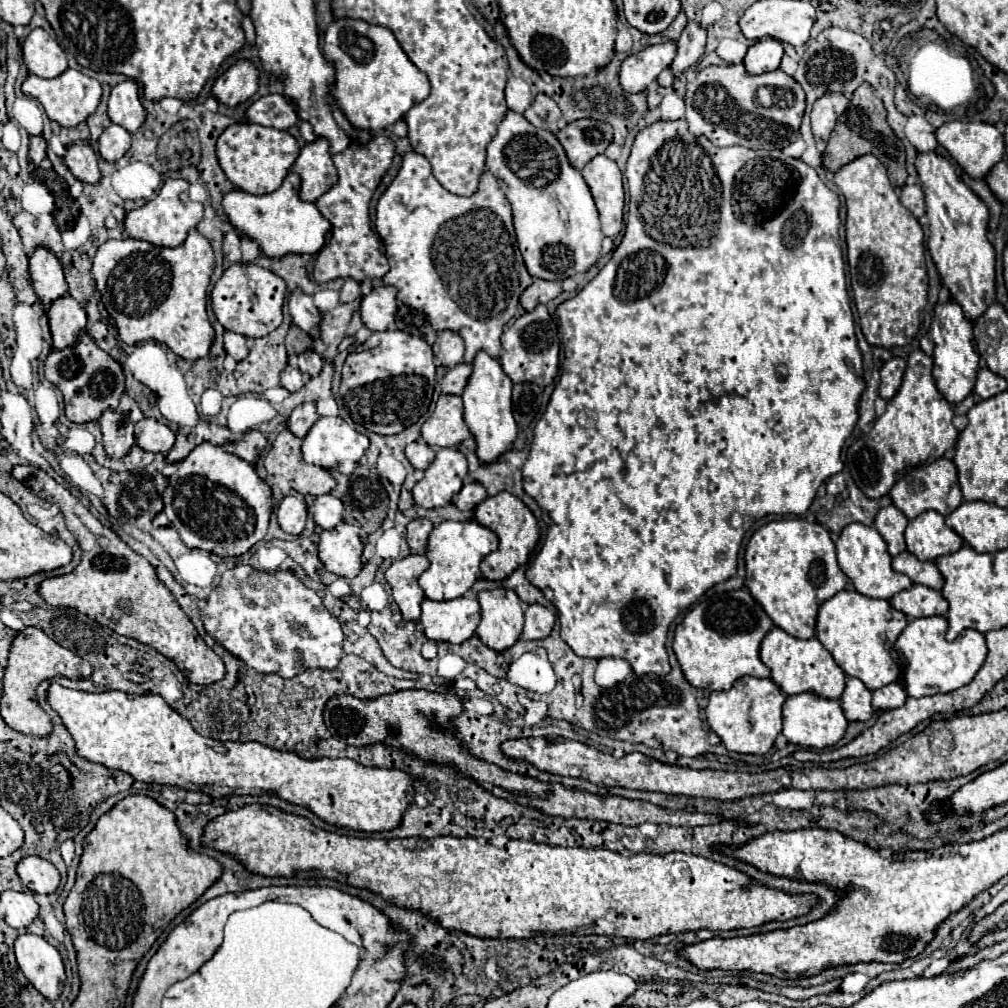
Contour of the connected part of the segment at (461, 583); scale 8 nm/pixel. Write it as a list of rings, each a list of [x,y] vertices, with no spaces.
[[[476,520],[468,522],[442,522],[438,528],[430,532],[426,558],[430,560],[430,568],[420,576],[420,586],[430,600],[452,600],[464,596],[466,590],[478,580],[478,566],[484,556],[498,548],[498,536],[478,524]]]

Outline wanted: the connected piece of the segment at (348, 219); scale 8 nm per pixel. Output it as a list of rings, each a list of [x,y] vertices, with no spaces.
[[[374,136],[368,144],[350,144],[348,150],[334,156],[334,166],[338,170],[338,182],[322,198],[316,200],[318,210],[332,224],[330,238],[326,246],[318,252],[314,260],[312,278],[318,284],[330,282],[334,278],[352,278],[364,282],[366,278],[382,278],[388,272],[388,260],[380,250],[380,242],[370,226],[370,200],[390,168],[394,158],[394,144],[384,136]]]

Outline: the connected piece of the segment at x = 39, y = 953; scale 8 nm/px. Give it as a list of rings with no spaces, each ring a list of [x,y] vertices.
[[[20,934],[14,942],[14,952],[20,970],[30,984],[42,992],[48,1000],[56,1000],[62,992],[66,972],[60,952],[48,944],[42,936]]]

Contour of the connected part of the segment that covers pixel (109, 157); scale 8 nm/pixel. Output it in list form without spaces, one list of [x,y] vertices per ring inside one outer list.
[[[112,124],[110,128],[106,128],[100,136],[100,156],[106,162],[116,162],[120,160],[130,148],[130,134],[122,128]]]

